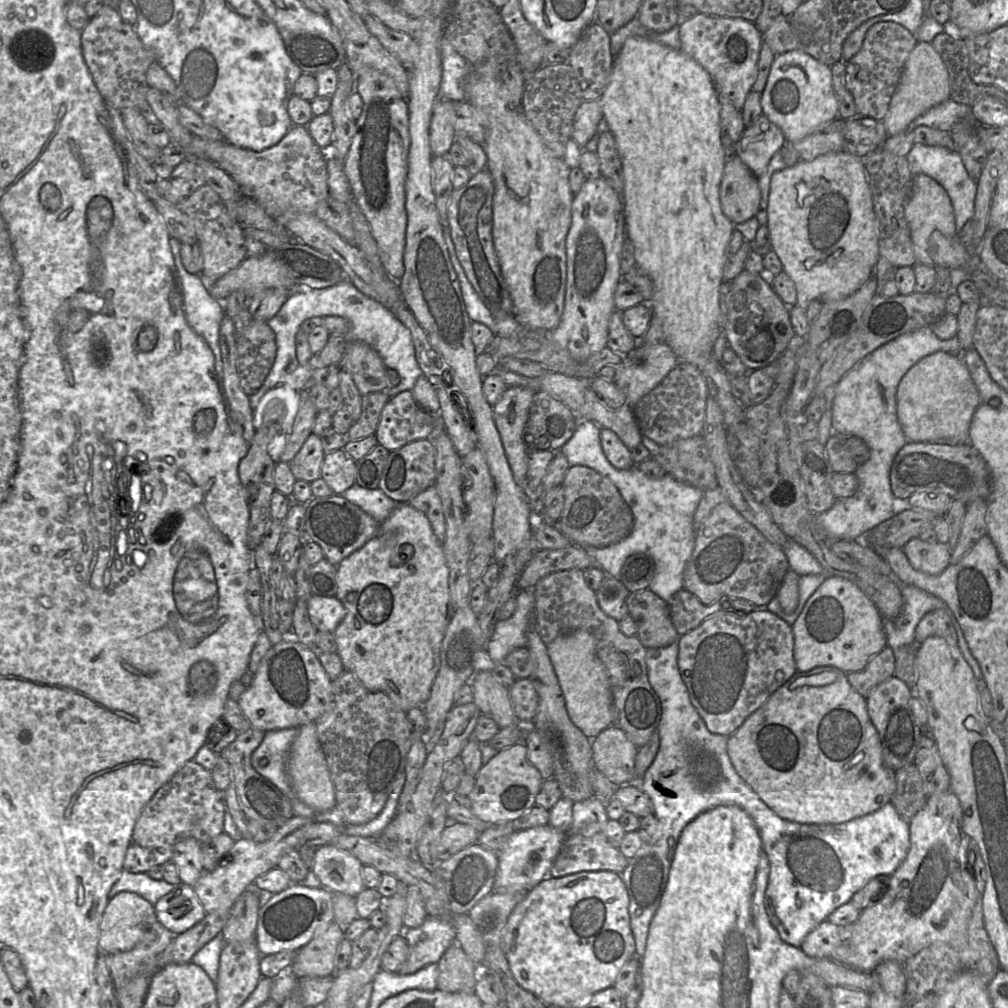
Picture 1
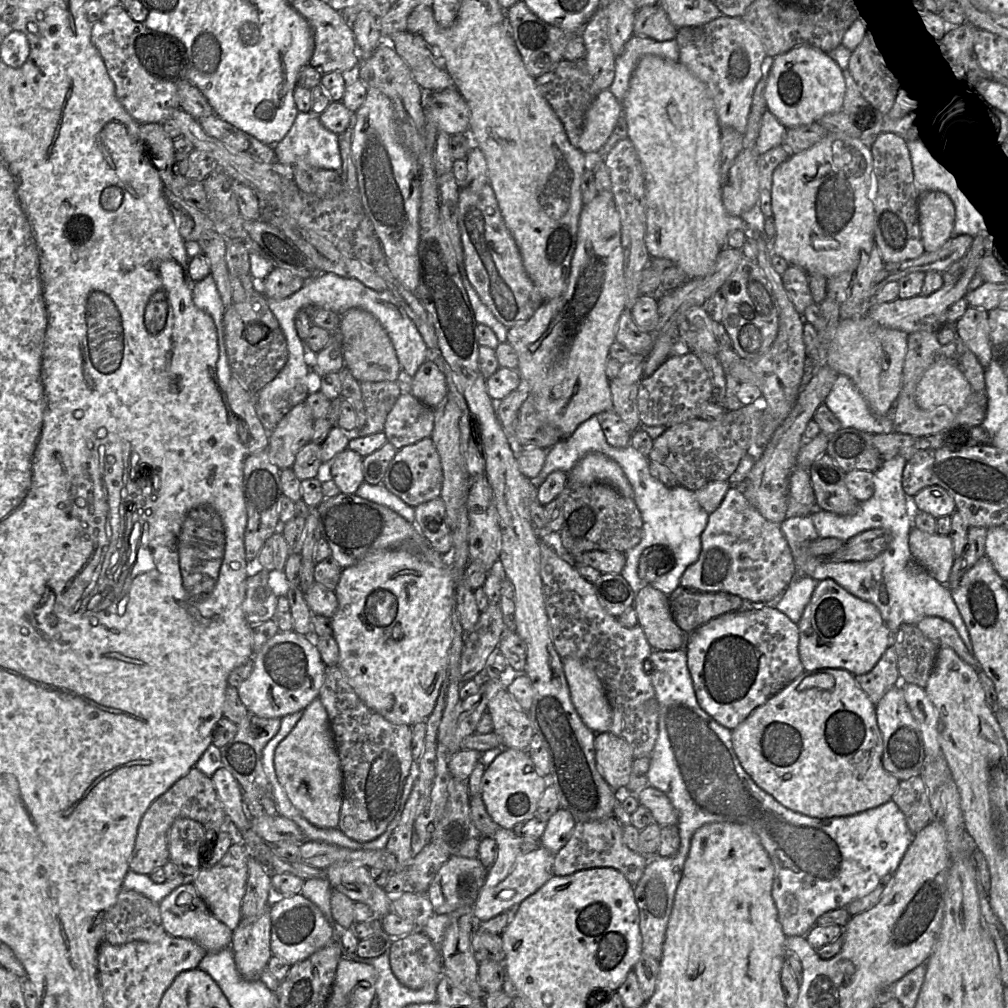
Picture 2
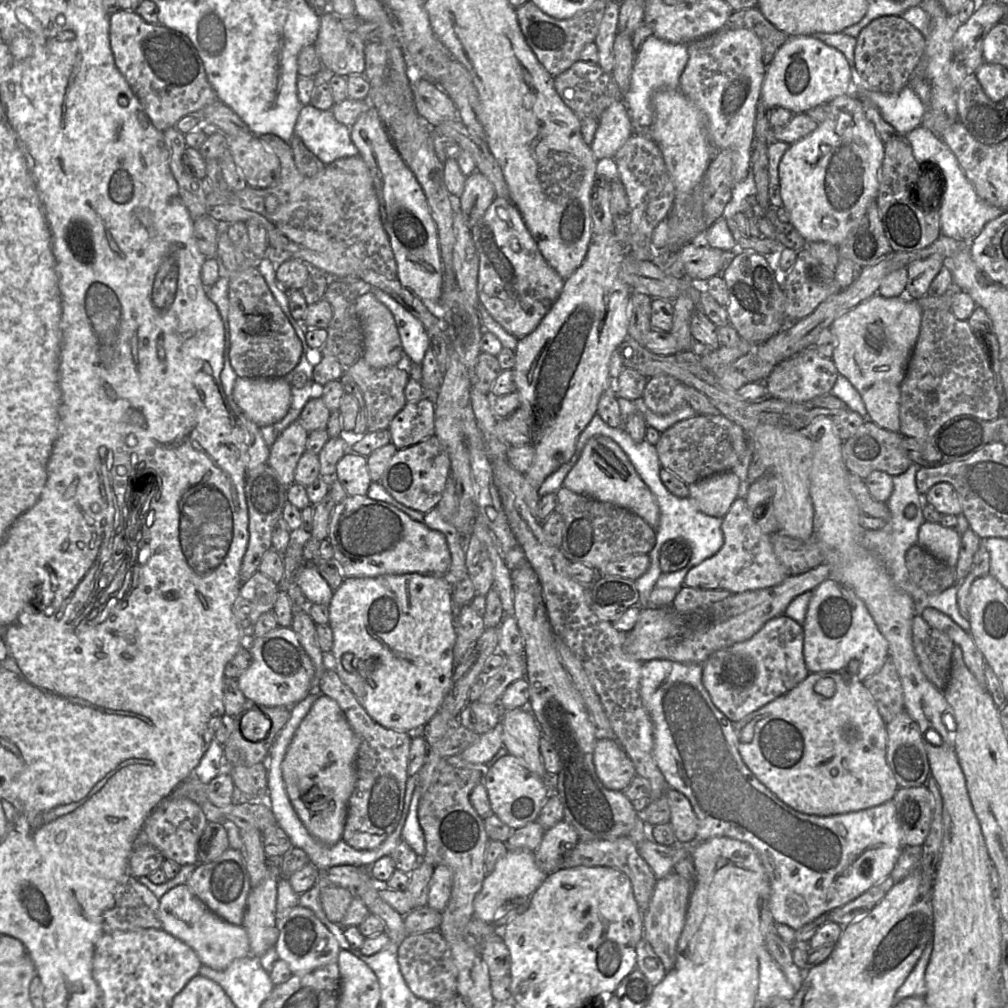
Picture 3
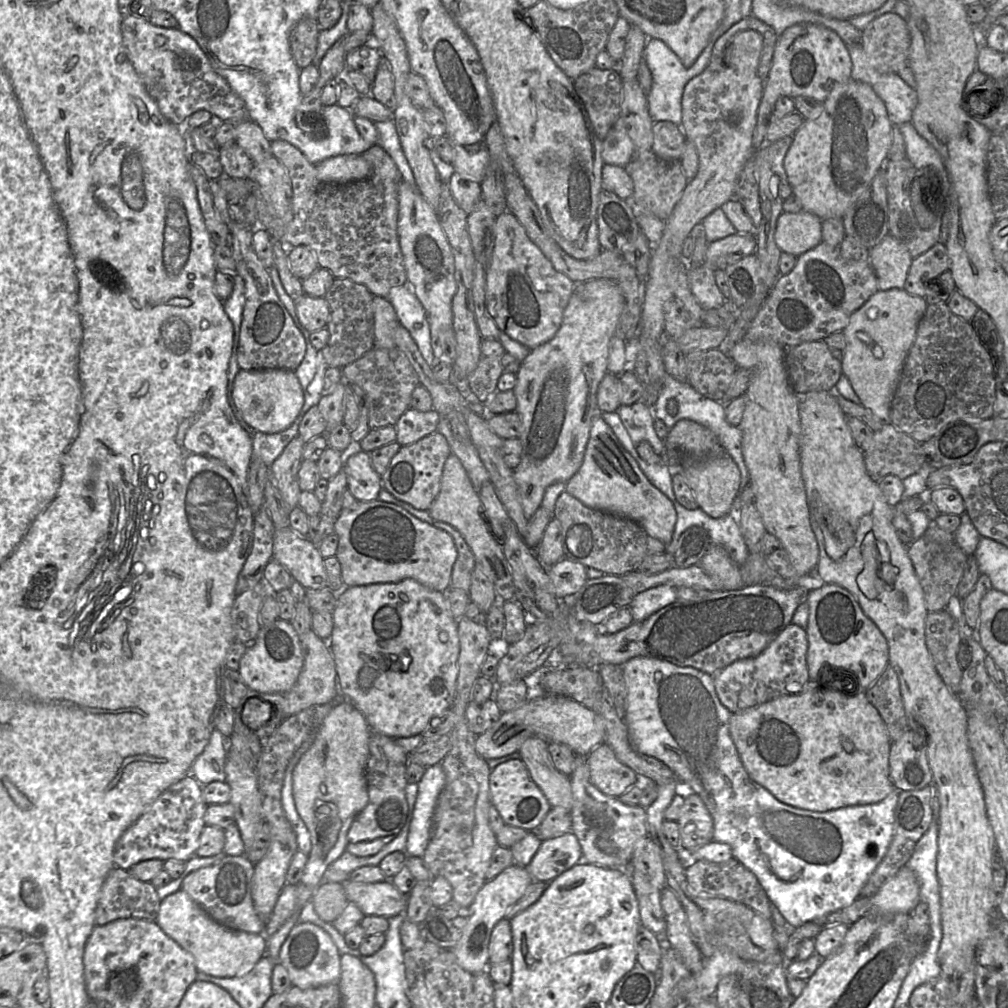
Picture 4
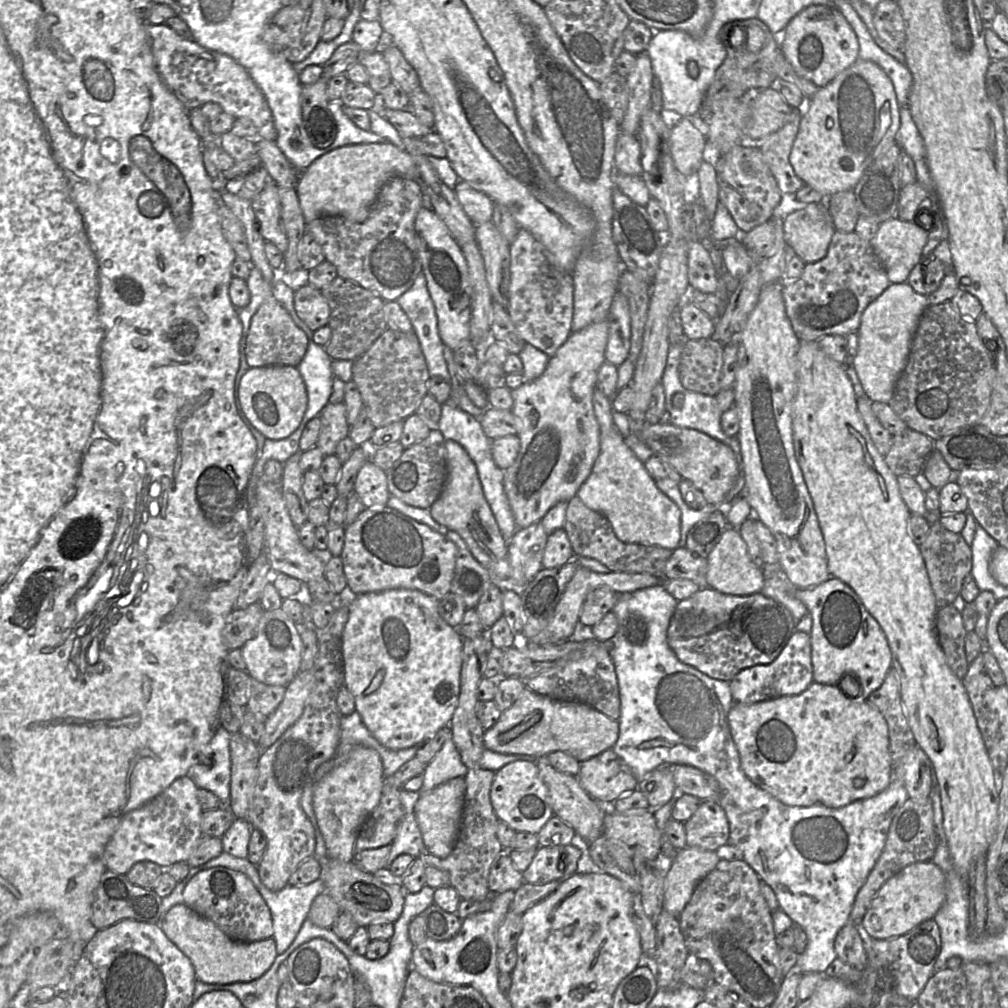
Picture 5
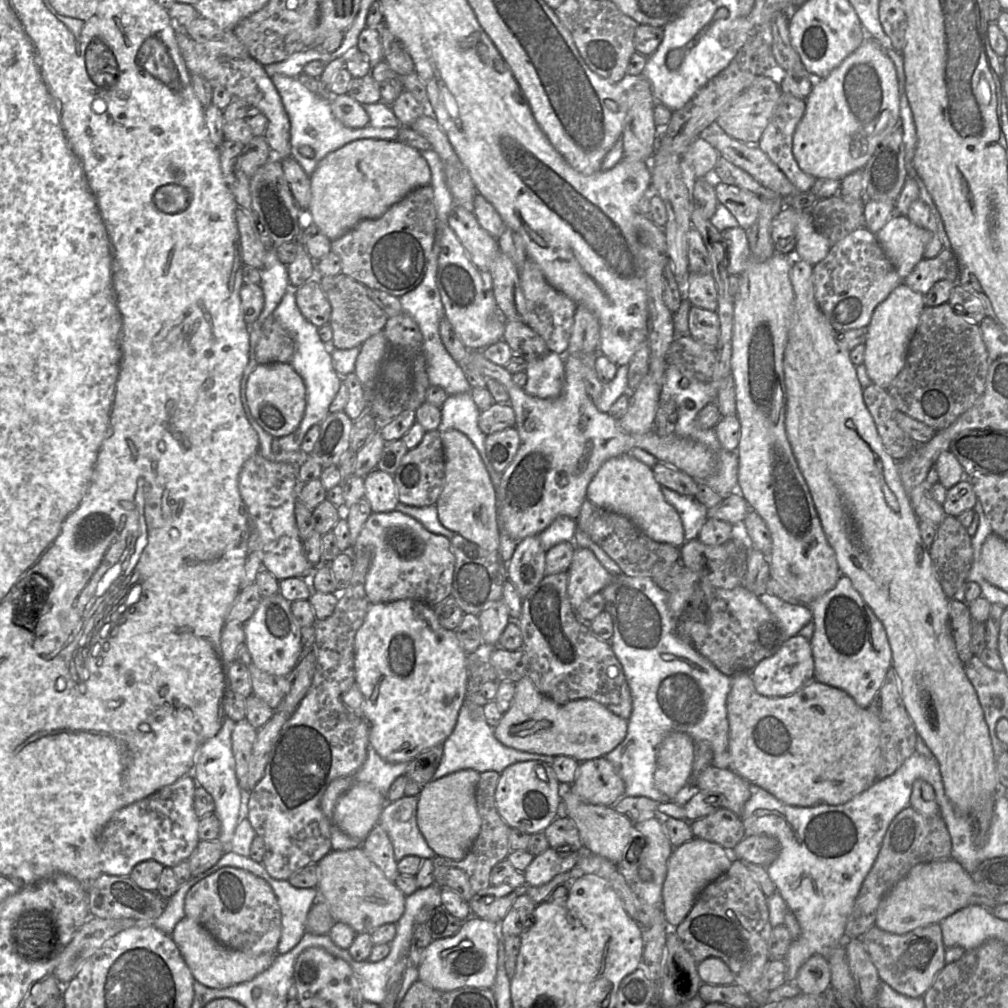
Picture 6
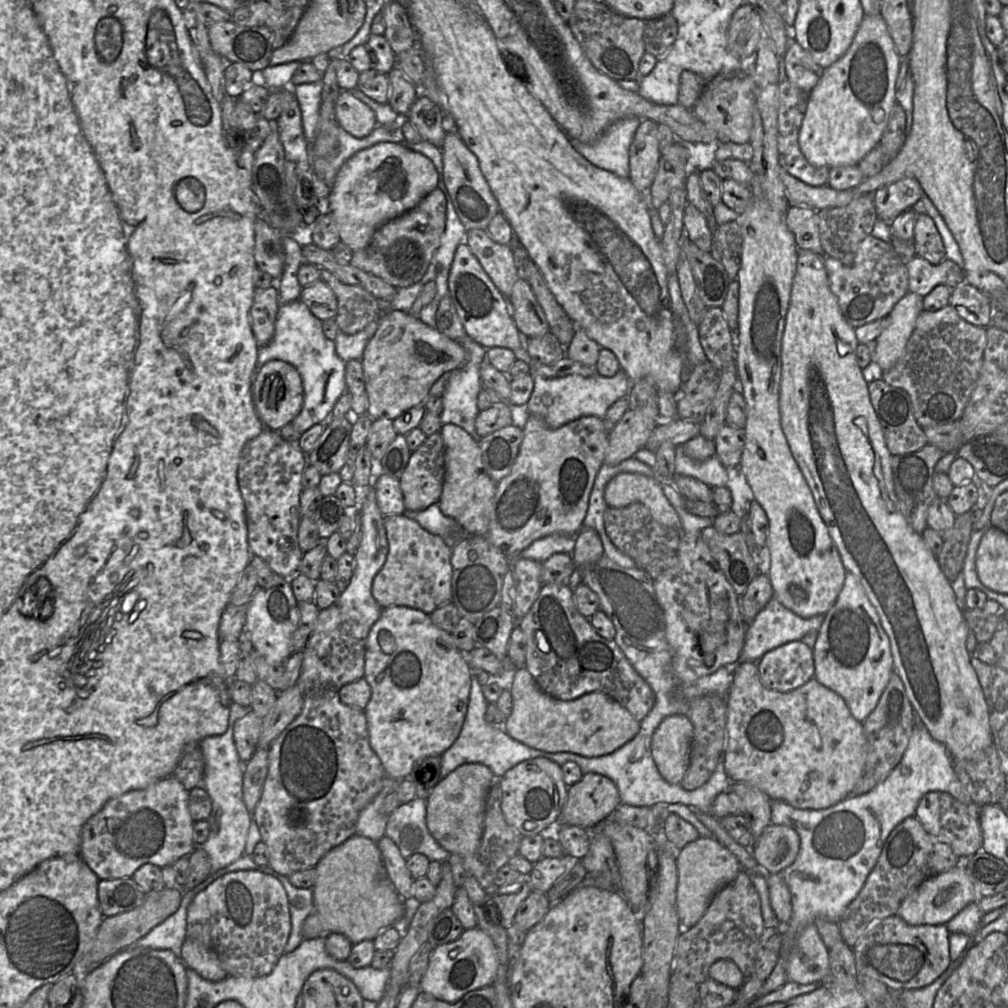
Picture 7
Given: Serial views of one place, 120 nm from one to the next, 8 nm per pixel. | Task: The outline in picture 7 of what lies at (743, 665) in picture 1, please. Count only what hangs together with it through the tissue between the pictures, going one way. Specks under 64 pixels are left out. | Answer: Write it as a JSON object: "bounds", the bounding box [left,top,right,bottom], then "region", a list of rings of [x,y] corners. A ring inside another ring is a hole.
{"bounds":[758,641,814,693],"region":[[[792,641],[767,652],[758,662],[764,686],[786,693],[806,684],[814,677],[813,650],[802,641]]]}

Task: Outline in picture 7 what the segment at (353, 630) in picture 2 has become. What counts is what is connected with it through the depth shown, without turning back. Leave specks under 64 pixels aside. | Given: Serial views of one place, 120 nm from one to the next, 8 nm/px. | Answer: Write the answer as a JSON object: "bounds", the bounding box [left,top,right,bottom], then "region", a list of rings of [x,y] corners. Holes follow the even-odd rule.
{"bounds":[364,606,473,779],"region":[[[406,606],[382,609],[366,642],[364,678],[371,687],[371,698],[364,712],[370,745],[388,777],[407,779],[418,760],[442,756],[451,747],[465,720],[473,676],[466,654],[455,645],[452,634],[438,628],[429,614]]]}

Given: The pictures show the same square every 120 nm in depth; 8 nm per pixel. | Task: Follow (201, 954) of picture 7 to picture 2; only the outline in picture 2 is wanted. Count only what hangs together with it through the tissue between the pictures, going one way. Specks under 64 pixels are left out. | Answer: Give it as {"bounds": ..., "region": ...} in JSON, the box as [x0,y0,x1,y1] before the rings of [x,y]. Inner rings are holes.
{"bounds":[159,880,233,953],"region":[[[190,880],[166,896],[159,903],[159,908],[163,927],[168,935],[195,941],[207,953],[216,953],[230,947],[233,931],[211,913]]]}

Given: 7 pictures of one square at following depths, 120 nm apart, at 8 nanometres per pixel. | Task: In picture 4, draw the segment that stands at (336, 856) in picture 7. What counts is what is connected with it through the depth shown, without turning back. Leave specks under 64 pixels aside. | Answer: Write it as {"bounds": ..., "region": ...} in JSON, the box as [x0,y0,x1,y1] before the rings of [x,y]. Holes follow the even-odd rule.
{"bounds":[342,880,407,918],"region":[[[390,880],[378,883],[342,883],[349,902],[354,903],[364,916],[391,918],[405,911],[407,898]]]}

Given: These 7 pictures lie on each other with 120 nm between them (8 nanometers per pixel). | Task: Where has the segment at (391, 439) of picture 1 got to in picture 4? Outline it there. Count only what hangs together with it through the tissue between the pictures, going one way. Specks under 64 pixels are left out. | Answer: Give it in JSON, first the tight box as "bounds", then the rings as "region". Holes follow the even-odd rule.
{"bounds":[395,407,440,446],"region":[[[410,407],[395,425],[396,442],[401,446],[407,446],[438,431],[440,418],[434,409],[421,412]]]}

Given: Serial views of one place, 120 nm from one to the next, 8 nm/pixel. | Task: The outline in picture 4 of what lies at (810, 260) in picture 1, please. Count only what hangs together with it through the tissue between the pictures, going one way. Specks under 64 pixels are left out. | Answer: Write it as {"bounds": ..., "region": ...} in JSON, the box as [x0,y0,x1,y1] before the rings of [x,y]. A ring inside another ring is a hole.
{"bounds":[784,79,892,220],"region":[[[849,79],[835,86],[824,101],[819,117],[805,119],[793,135],[793,141],[784,158],[789,184],[793,194],[801,201],[802,210],[814,213],[822,220],[843,218],[888,159],[892,128],[884,102],[869,84]]]}

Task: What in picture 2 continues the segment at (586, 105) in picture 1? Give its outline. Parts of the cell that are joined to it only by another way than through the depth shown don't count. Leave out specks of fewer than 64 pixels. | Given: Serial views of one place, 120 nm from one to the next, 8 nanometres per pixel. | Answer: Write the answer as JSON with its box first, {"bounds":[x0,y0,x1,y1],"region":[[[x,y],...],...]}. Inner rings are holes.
{"bounds":[578,90,622,153],"region":[[[609,90],[599,92],[586,112],[578,149],[584,153],[598,152],[612,134],[622,113],[621,102]]]}

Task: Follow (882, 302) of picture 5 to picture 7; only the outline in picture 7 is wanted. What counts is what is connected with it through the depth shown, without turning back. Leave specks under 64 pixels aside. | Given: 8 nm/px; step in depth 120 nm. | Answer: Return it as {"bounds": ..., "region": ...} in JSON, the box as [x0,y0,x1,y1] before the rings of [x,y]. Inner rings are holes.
{"bounds":[872,292,924,372],"region":[[[908,292],[885,317],[885,327],[875,340],[872,361],[885,372],[901,358],[914,331],[916,320],[924,310],[924,297]]]}

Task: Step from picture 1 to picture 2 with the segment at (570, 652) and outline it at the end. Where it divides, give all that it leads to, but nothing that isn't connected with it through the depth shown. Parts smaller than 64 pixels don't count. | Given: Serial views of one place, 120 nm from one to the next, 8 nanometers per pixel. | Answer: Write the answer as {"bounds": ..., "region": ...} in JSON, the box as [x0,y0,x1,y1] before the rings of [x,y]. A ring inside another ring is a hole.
{"bounds":[562,658,610,734],"region":[[[562,658],[562,664],[571,701],[584,724],[596,734],[610,731],[610,704],[595,671],[576,658]]]}

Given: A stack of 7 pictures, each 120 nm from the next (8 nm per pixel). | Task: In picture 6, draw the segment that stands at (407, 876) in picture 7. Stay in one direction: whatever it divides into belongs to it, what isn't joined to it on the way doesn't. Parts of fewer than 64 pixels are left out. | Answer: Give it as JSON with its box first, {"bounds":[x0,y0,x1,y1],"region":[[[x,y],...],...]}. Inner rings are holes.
{"bounds":[361,823,399,881],"region":[[[378,823],[368,834],[361,846],[368,858],[390,881],[399,875],[394,849],[386,831]]]}

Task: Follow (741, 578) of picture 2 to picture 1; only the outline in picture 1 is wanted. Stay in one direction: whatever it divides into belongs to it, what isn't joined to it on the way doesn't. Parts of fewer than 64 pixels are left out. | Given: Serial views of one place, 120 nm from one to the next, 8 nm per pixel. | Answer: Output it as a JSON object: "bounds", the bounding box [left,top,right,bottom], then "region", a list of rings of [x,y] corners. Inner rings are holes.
{"bounds":[684,502,789,608],"region":[[[724,502],[712,510],[697,530],[695,548],[684,574],[684,588],[705,605],[731,597],[765,608],[776,597],[789,570],[783,548],[768,541],[729,502]]]}

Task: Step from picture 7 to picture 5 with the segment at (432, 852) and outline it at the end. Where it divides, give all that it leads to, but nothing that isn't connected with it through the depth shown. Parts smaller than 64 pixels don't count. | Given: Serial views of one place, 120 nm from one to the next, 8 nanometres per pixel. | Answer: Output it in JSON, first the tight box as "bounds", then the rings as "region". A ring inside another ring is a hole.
{"bounds":[385,789,428,869],"region":[[[401,789],[400,801],[404,808],[404,816],[398,826],[396,837],[385,863],[387,869],[400,854],[409,854],[414,858],[419,858],[428,852],[414,814],[414,807],[419,796],[419,791]]]}

